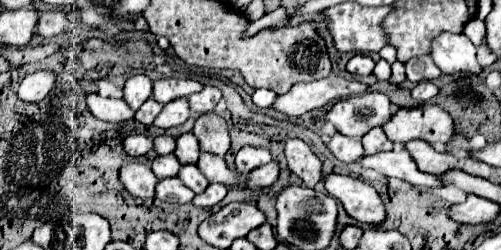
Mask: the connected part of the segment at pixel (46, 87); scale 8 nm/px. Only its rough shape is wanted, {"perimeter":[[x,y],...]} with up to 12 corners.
{"perimeter":[[49,70],[23,78],[17,98],[41,102],[55,84]]}

